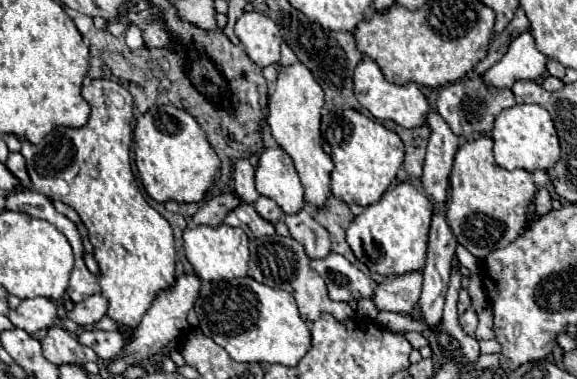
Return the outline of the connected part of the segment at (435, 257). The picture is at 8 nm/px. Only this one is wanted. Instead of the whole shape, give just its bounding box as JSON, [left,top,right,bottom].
[418,213,456,325]

